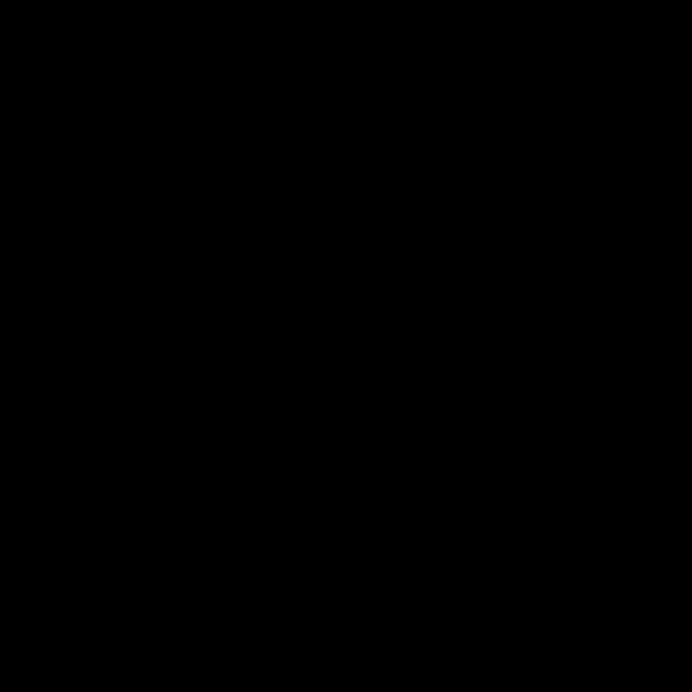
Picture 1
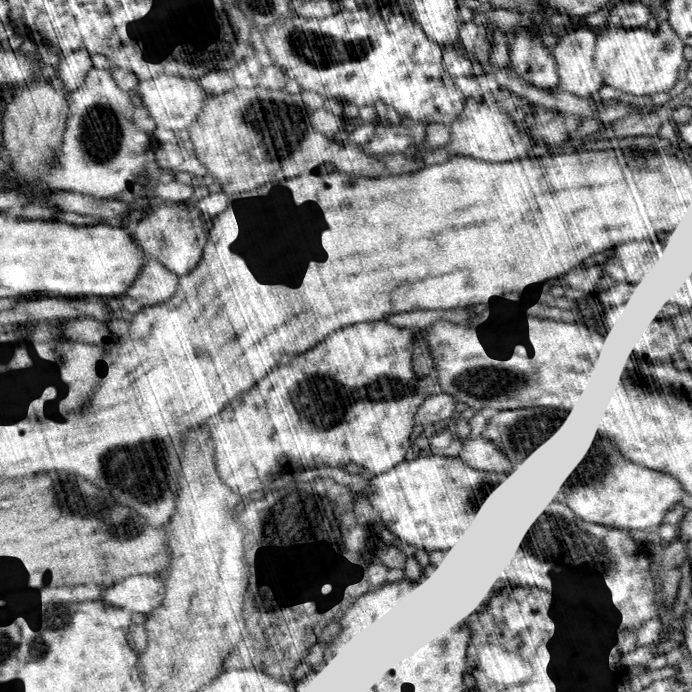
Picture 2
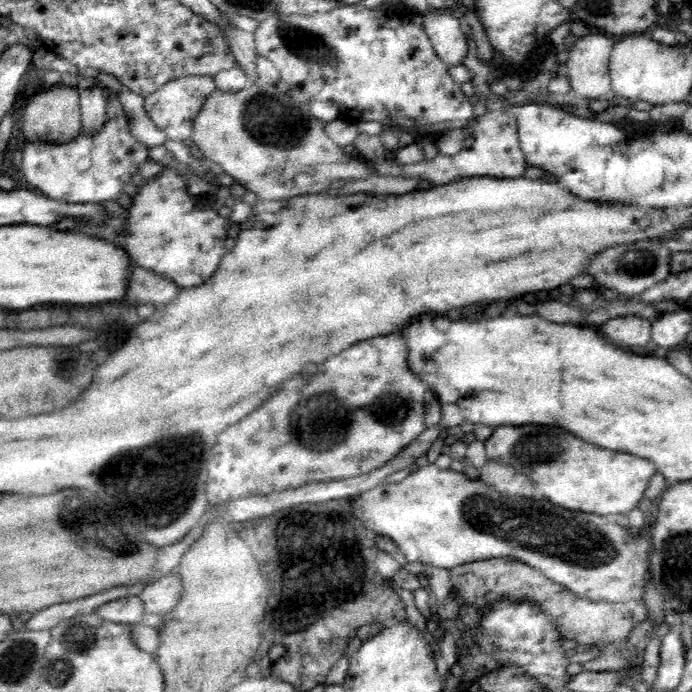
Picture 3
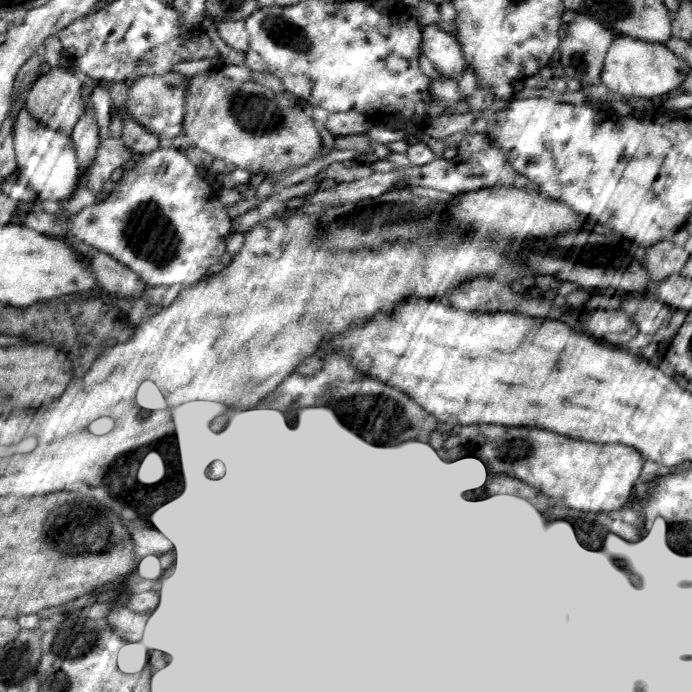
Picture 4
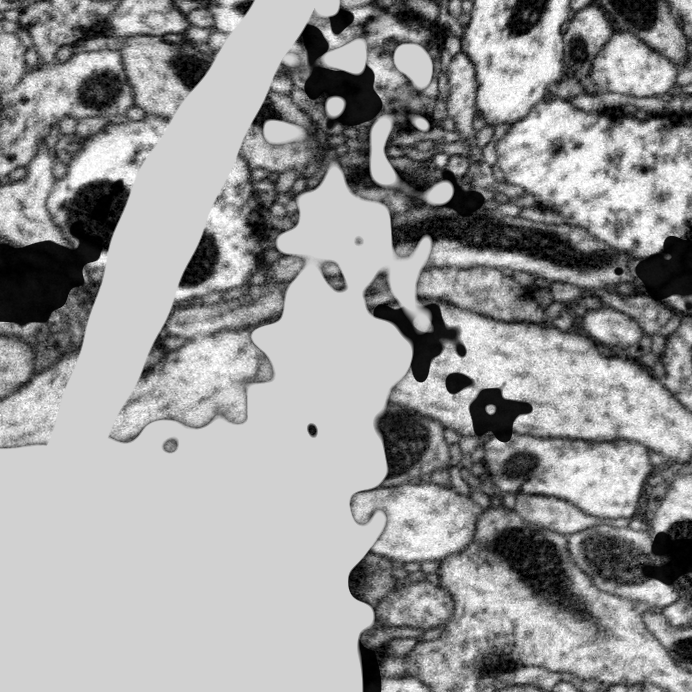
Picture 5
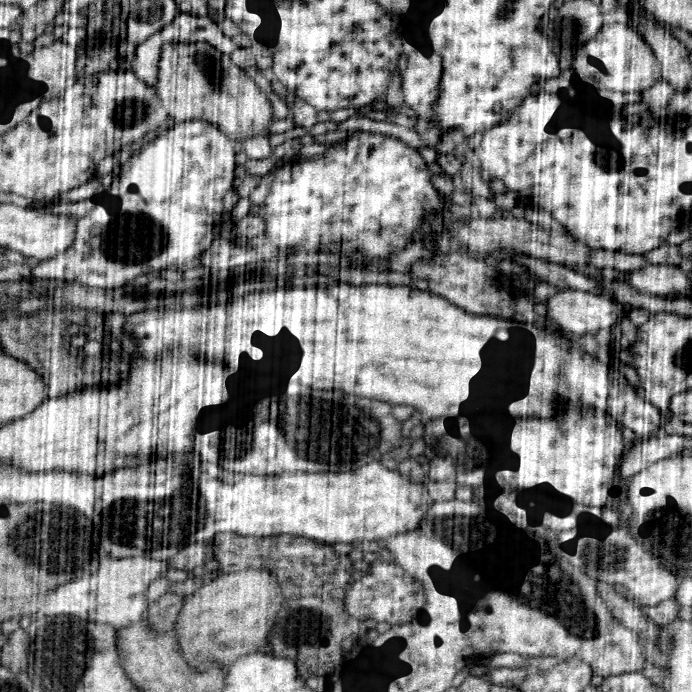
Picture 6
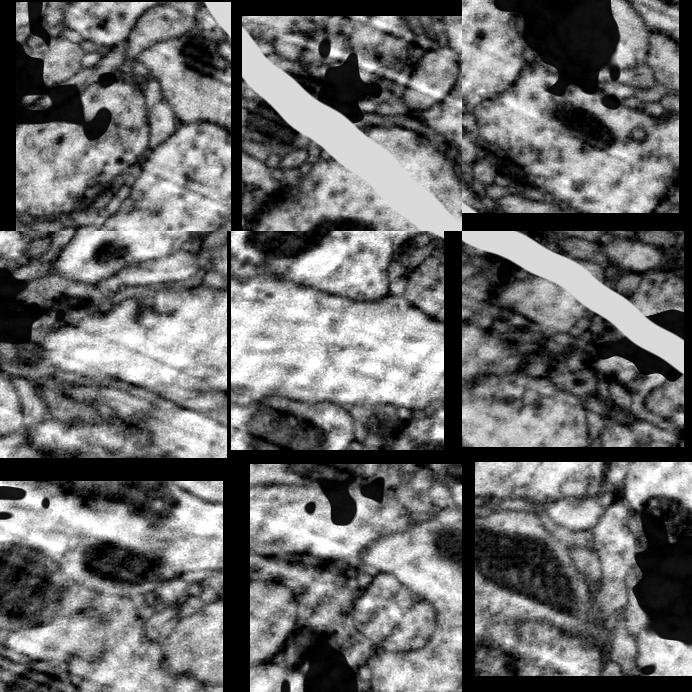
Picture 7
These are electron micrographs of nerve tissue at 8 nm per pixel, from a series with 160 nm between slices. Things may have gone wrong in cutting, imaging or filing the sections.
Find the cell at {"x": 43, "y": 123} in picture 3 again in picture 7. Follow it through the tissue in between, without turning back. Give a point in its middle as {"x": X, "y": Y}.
{"x": 60, "y": 59}

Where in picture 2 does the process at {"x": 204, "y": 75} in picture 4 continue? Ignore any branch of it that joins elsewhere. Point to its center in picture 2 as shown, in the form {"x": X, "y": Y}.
{"x": 252, "y": 137}

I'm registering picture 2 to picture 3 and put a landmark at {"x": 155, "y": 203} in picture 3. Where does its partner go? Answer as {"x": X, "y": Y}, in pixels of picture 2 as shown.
{"x": 139, "y": 189}

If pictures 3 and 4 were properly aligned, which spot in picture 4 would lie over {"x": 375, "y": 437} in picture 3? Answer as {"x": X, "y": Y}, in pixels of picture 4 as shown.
{"x": 375, "y": 437}

